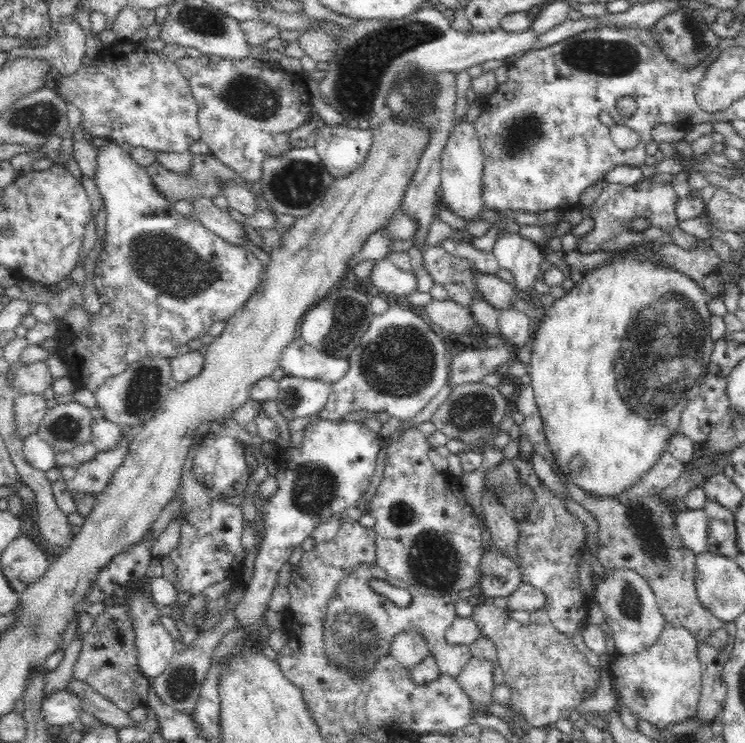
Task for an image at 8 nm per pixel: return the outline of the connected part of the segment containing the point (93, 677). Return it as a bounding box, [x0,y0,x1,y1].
[73,604,150,712]

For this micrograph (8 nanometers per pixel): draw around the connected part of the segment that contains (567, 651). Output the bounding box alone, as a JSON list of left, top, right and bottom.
[471,600,599,727]

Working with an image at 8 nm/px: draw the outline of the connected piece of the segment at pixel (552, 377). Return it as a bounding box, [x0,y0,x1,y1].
[528,252,714,498]

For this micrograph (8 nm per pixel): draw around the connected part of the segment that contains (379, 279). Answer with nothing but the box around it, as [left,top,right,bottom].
[370,258,417,298]

